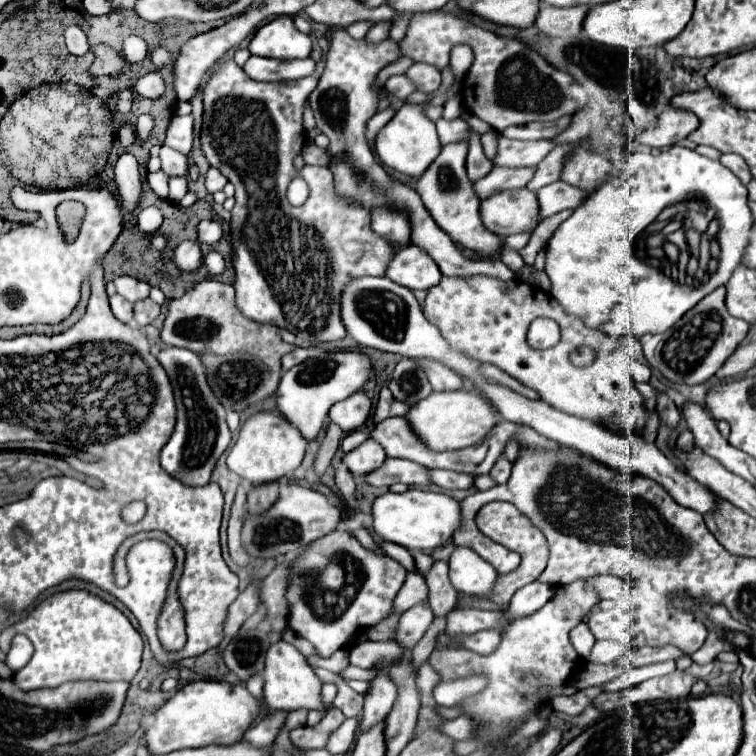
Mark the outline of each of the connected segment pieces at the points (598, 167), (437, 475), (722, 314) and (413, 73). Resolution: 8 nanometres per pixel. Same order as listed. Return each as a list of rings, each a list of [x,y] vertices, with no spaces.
[[[577,148],[563,170],[563,180],[579,190],[597,190],[611,174],[611,160],[601,154],[591,154],[587,148]]]
[[[429,470],[429,476],[433,480],[433,484],[443,486],[445,490],[467,490],[473,486],[473,476],[471,474],[461,474],[461,472],[453,472],[453,470]]]
[[[725,286],[713,290],[697,306],[693,306],[687,314],[683,314],[675,328],[663,334],[645,334],[641,338],[645,358],[651,368],[657,368],[667,380],[671,382],[687,382],[687,384],[701,384],[709,380],[723,362],[737,350],[737,346],[747,336],[751,324],[733,318],[725,306]]]
[[[421,62],[413,64],[405,72],[405,76],[417,86],[419,92],[425,92],[425,94],[435,92],[441,84],[441,72],[435,70],[435,66],[431,66],[431,64],[421,64]]]

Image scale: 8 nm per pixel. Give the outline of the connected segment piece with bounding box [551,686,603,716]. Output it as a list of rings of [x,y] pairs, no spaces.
[[[595,686],[595,688],[579,690],[573,696],[557,696],[557,698],[551,700],[551,706],[557,712],[563,712],[563,714],[569,714],[569,716],[579,716],[585,710],[585,706],[591,704],[591,700],[595,696],[599,696],[599,692],[603,692],[603,688]]]

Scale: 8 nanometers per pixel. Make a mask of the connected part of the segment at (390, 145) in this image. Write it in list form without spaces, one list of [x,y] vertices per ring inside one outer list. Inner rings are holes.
[[[403,104],[401,110],[397,110],[391,122],[385,124],[375,138],[375,154],[379,156],[383,166],[413,178],[419,178],[439,156],[439,152],[441,142],[435,130],[435,122],[425,116],[425,104]]]

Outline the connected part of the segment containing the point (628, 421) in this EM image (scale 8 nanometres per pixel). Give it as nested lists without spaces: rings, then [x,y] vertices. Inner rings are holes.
[[[481,274],[469,278],[443,276],[437,286],[429,288],[423,312],[451,346],[471,354],[471,358],[479,362],[499,366],[521,384],[537,390],[547,404],[593,422],[601,420],[603,426],[621,428],[627,434],[643,432],[643,396],[637,392],[631,374],[623,370],[623,364],[629,364],[631,358],[627,360],[627,354],[615,338],[587,328],[577,316],[567,314],[551,294],[541,294],[537,286],[529,286],[521,280],[503,282]],[[539,316],[553,318],[561,326],[561,340],[551,350],[533,350],[525,340],[529,324]],[[579,346],[591,346],[595,350],[593,364],[577,368],[569,362],[569,352]]]

